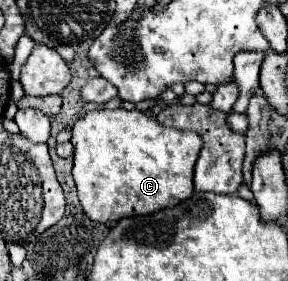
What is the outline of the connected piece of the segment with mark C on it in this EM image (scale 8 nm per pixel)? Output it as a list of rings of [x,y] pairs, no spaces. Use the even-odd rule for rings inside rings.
[[[96,109],[96,111],[88,111],[84,119],[78,119],[74,123],[72,143],[74,143],[74,169],[72,169],[72,175],[74,175],[76,187],[78,187],[78,199],[80,199],[80,205],[82,205],[84,213],[96,223],[116,223],[116,221],[120,221],[124,217],[150,215],[150,213],[166,209],[166,207],[176,207],[180,201],[190,199],[192,193],[194,193],[194,183],[192,183],[194,165],[196,165],[196,159],[198,159],[200,149],[202,149],[202,139],[194,131],[180,131],[180,129],[174,129],[174,127],[164,127],[156,119],[152,119],[146,113],[136,111],[136,109],[134,111],[126,111],[126,109]]]

